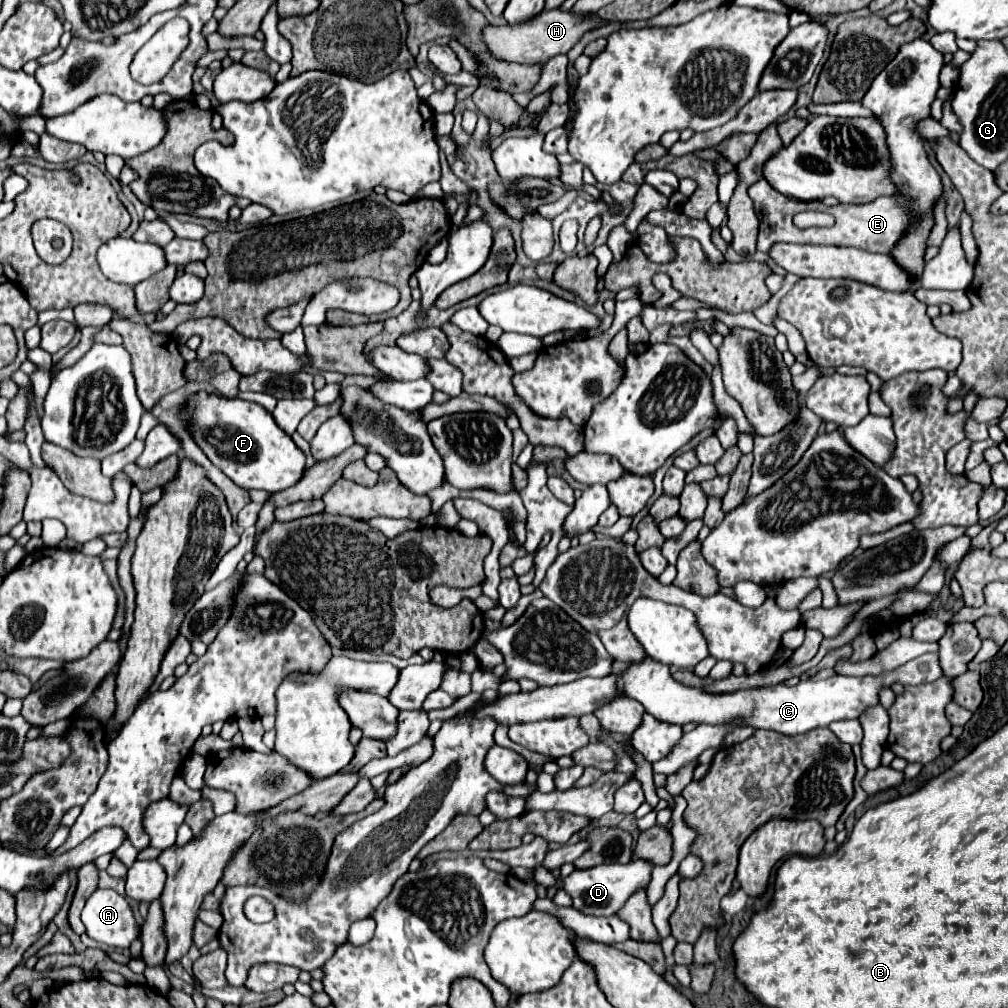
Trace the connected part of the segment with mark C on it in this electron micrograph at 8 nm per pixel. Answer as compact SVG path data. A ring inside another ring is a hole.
M925 653L893 671L885 671L879 675L865 677L849 677L849 675L833 675L825 681L799 681L795 687L787 685L771 685L759 689L743 689L727 695L713 695L701 689L685 687L677 683L669 667L651 661L633 663L625 673L621 673L621 685L625 685L625 695L639 701L647 713L651 713L659 721L685 725L689 721L697 723L725 723L733 717L743 717L747 725L757 729L771 729L785 735L801 735L805 731L827 727L833 721L841 719L857 719L869 707L879 705L879 693L893 683L901 685L921 685L939 679L941 667L937 653Z

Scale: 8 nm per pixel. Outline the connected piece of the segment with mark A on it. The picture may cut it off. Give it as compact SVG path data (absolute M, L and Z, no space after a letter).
M97 889L87 899L81 921L91 939L117 949L129 947L139 935L139 925L127 899L113 889Z

